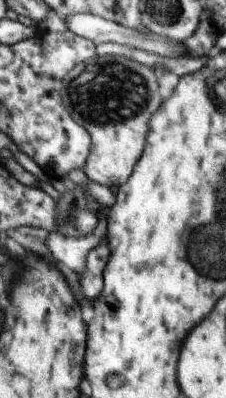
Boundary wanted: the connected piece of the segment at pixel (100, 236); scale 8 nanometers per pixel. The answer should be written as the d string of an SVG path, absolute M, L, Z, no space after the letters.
M96 211L98 224L90 234L82 237L69 237L62 231L54 232L48 236L48 248L51 256L62 266L67 266L74 272L84 272L87 263L88 253L100 243L105 242L108 233L108 216Z

